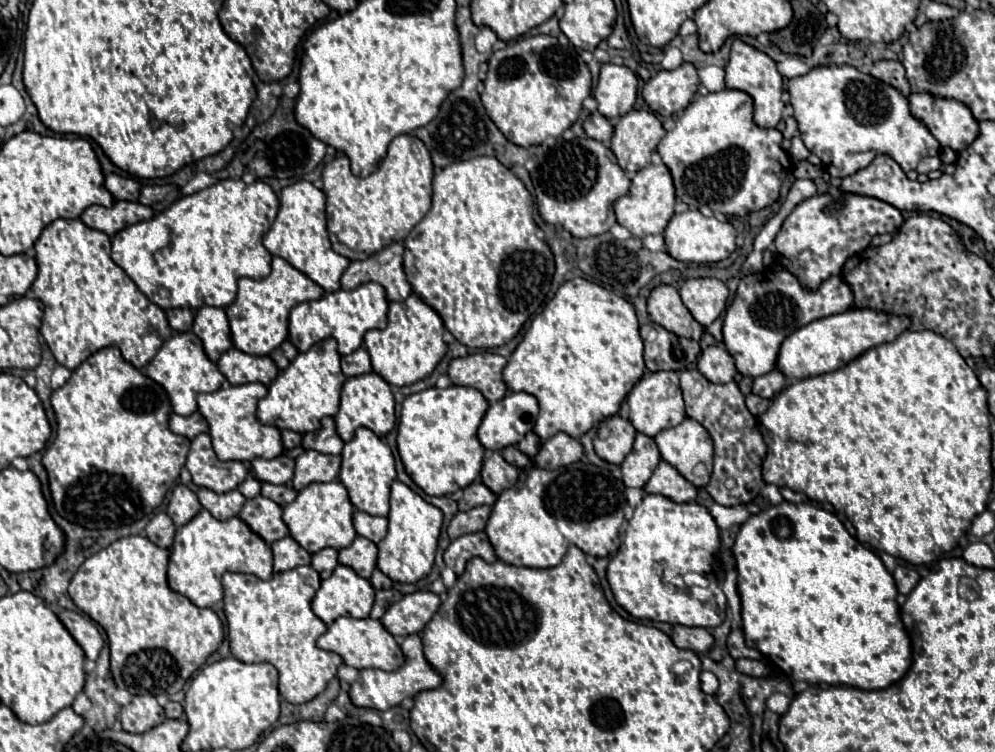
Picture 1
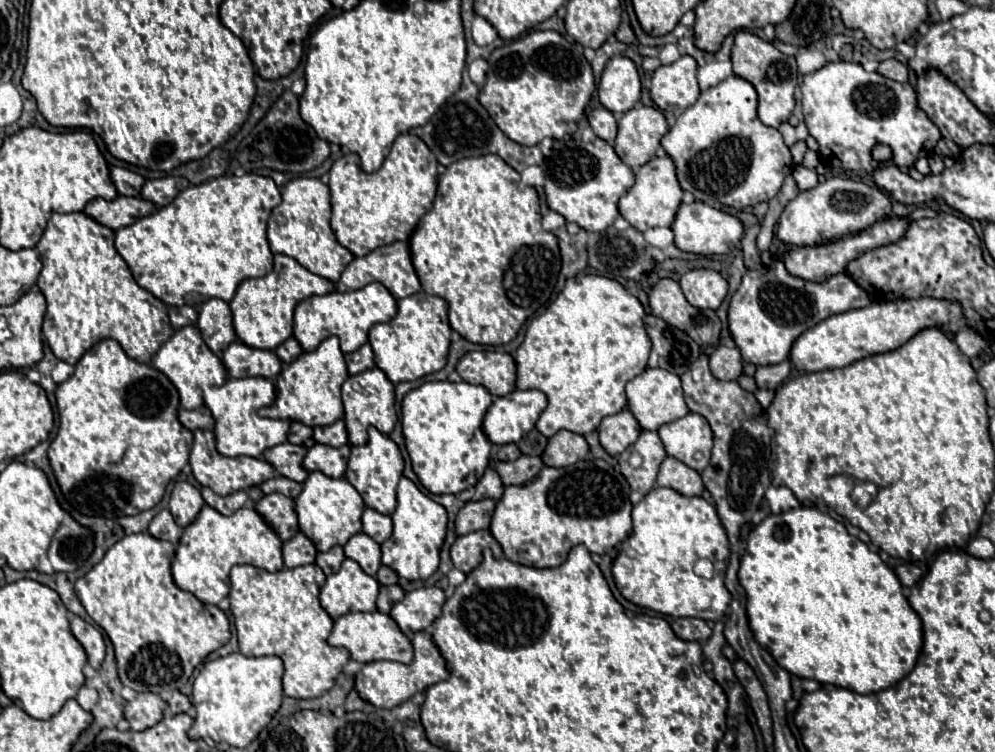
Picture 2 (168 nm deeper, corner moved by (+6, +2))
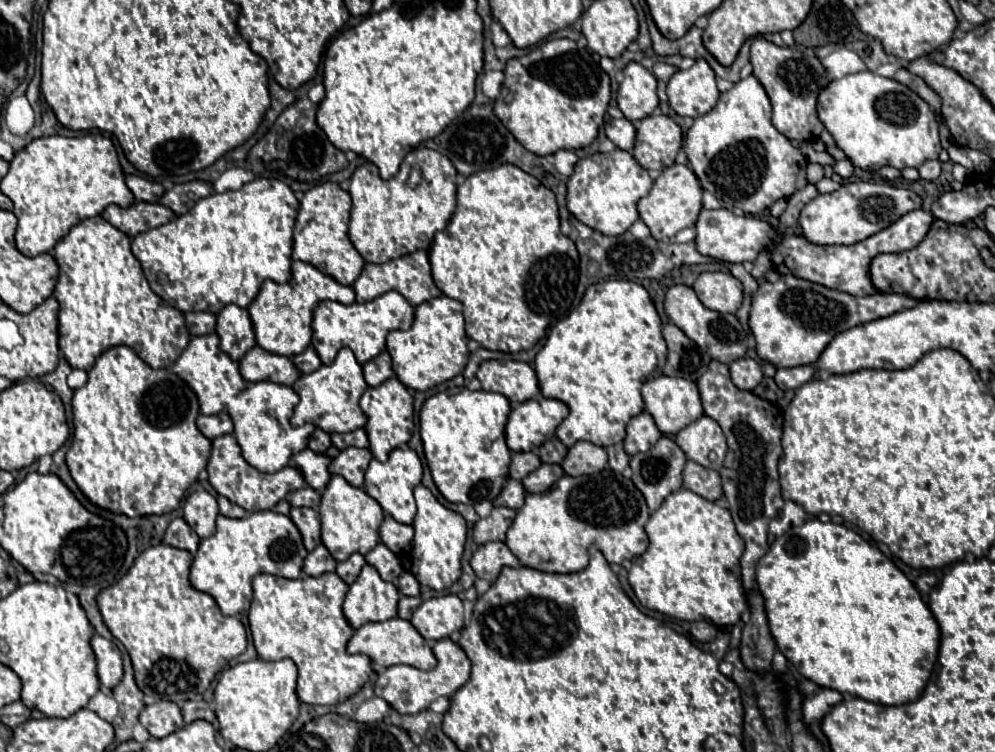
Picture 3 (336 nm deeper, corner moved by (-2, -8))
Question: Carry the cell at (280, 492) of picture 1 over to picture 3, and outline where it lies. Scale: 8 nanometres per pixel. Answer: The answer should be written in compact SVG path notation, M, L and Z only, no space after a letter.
M305 486L291 494L291 506L309 506L309 508L317 510L319 504L321 504L321 494L317 490L313 490L311 486Z

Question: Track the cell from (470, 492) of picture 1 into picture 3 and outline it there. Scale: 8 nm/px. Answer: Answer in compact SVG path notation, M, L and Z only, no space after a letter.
M509 478L505 488L503 488L503 492L497 496L497 500L493 504L519 510L525 504L525 496L527 496L527 490L523 488L523 482Z

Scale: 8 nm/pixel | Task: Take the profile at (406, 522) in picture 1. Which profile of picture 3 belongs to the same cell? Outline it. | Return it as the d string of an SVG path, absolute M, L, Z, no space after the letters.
M423 484L415 488L415 500L417 500L417 516L413 522L415 540L407 558L403 556L403 566L419 580L421 586L445 590L451 584L455 584L461 576L461 558L467 540L467 524L461 514L445 508Z

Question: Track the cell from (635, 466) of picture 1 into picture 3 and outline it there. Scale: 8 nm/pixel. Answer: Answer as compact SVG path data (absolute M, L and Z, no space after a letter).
M661 436L661 440L649 452L639 452L631 458L633 484L643 492L643 496L647 500L647 506L651 510L657 510L669 494L683 488L683 468L685 468L685 464L687 464L685 452L669 436Z

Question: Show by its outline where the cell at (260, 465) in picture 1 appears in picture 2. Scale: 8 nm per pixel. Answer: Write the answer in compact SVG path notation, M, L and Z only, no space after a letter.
M283 442L279 446L269 448L263 458L273 466L273 470L289 480L295 482L305 482L305 478L309 476L305 470L301 470L301 458L305 456L305 448L303 446L295 446L289 442Z

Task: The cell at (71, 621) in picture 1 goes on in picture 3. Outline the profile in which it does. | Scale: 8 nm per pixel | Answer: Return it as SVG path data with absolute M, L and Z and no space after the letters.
M95 634L91 646L97 656L97 676L105 688L115 688L123 678L121 650L107 638Z

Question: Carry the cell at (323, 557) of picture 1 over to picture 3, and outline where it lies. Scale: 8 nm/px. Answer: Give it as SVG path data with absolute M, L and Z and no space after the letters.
M353 554L349 560L339 562L335 572L341 576L341 580L345 580L347 584L353 584L365 564L367 564L367 562L365 562L365 556L363 556L363 554Z

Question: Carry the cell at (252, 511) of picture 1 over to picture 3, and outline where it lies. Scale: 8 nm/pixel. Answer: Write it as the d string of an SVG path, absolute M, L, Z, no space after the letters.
M291 508L291 520L299 528L303 536L305 548L311 552L321 544L321 518L319 512L313 508Z

